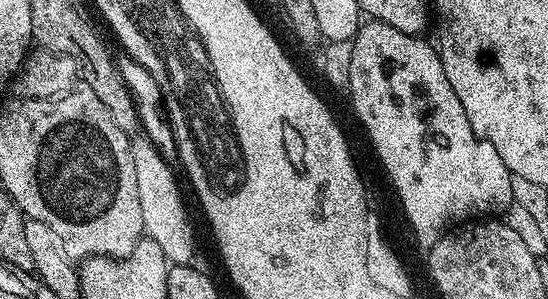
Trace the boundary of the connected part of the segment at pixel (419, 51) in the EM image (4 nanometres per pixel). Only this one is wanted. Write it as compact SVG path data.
M373 19L363 20L359 24L358 34L352 40L354 46L352 47L352 67L350 68L350 84L348 86L350 105L354 108L354 113L358 116L358 121L362 124L362 129L366 132L366 137L370 140L370 145L374 148L374 153L378 156L378 161L382 164L383 171L390 176L390 181L394 184L395 191L398 192L398 201L402 204L403 211L406 212L406 221L410 224L410 229L414 232L415 239L422 244L422 247L435 245L441 239L438 233L442 232L442 225L446 225L446 221L454 221L454 217L466 217L467 214L471 214L474 217L505 214L506 202L514 203L512 183L510 182L512 174L508 171L504 159L498 161L500 157L494 157L496 147L492 147L492 143L482 140L474 132L472 123L468 123L468 115L464 115L464 107L458 109L460 99L454 101L456 91L452 91L452 83L448 83L446 65L444 61L438 58L437 51L428 42L422 41L426 39L421 36L405 33L404 31L396 31L396 27Z

